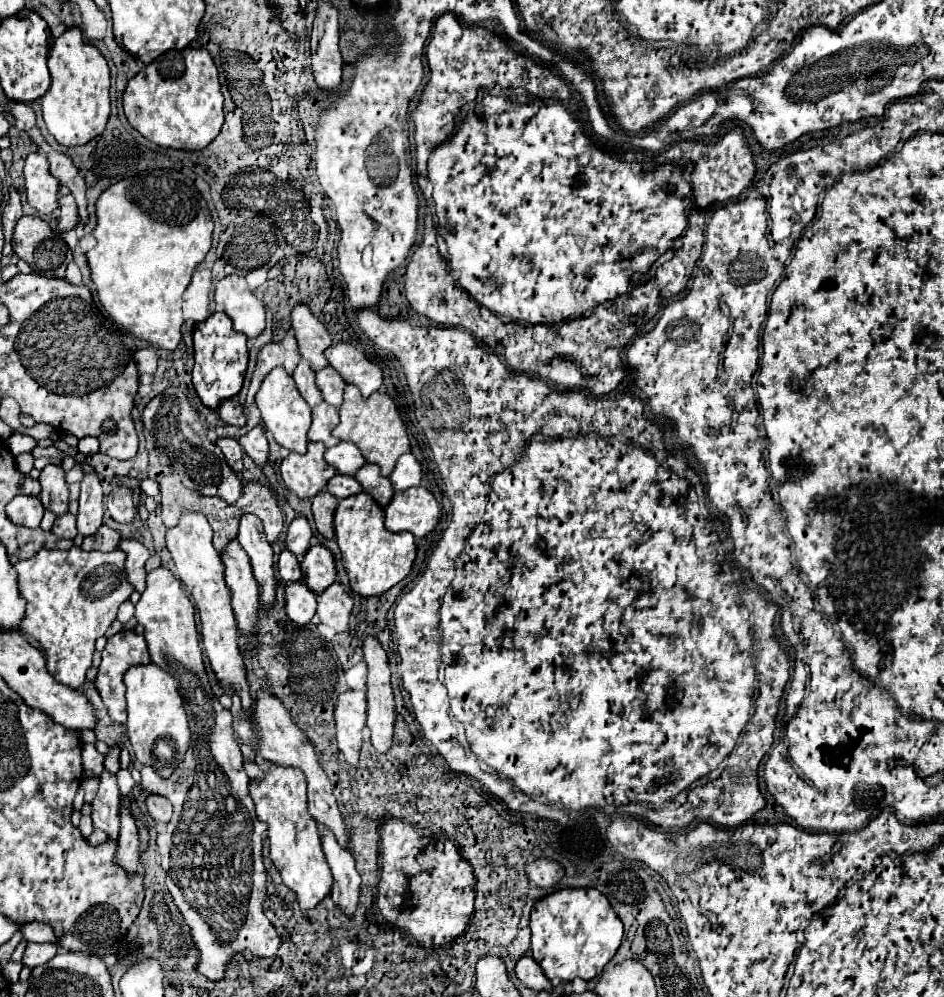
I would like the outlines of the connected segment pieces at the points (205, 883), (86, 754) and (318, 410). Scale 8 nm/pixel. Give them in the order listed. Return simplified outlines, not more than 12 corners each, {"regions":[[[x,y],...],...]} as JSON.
{"regions":[[[169,569],[135,605],[193,733],[157,847],[199,973],[273,957],[267,871],[233,717]],[[83,745],[83,777],[99,777],[105,755]],[[321,403],[313,407],[309,441],[333,447],[331,431],[339,423],[339,409]]]}

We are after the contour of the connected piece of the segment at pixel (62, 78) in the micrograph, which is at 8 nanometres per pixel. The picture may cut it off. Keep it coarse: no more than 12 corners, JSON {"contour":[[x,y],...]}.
{"contour":[[81,29],[49,53],[41,101],[57,143],[101,135],[111,113],[109,65]]}

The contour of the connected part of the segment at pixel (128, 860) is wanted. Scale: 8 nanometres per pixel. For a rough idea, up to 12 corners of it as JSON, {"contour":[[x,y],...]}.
{"contour":[[121,801],[121,835],[115,863],[129,877],[139,865],[137,825],[131,801]]}

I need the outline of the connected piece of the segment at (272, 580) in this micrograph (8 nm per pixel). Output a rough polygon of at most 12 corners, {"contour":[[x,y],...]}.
{"contour":[[241,517],[237,541],[261,585],[261,605],[275,605],[273,549],[261,519]]}

